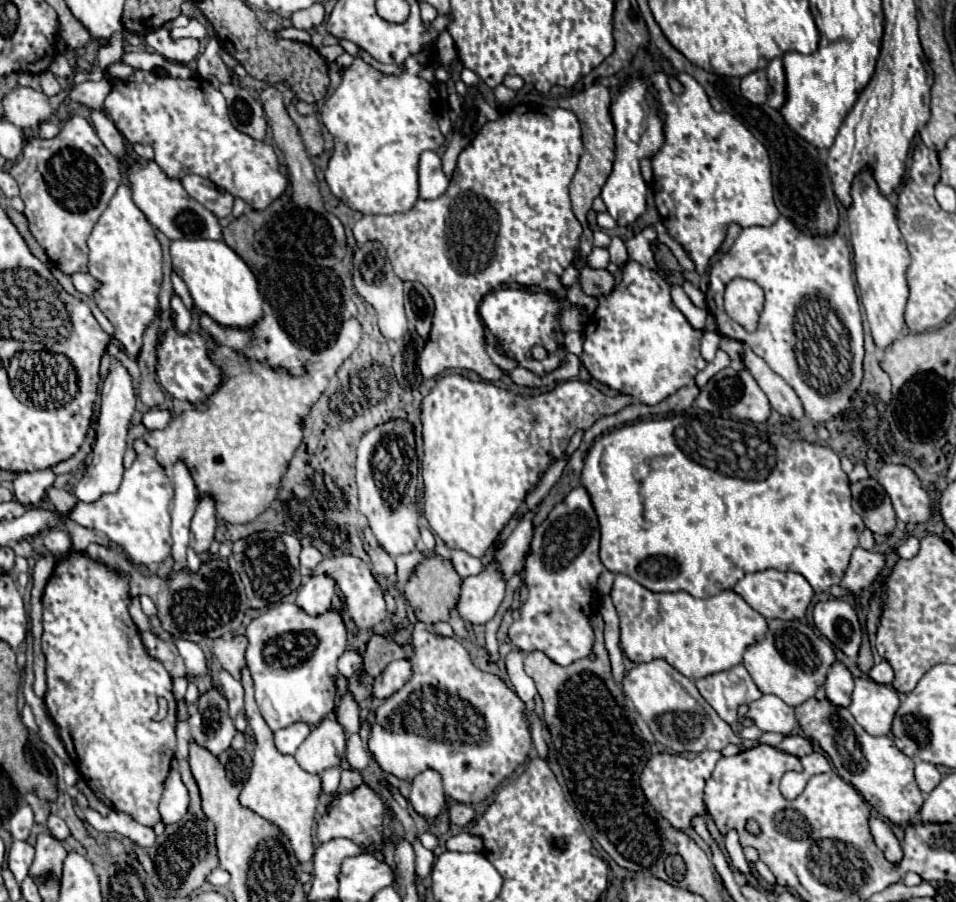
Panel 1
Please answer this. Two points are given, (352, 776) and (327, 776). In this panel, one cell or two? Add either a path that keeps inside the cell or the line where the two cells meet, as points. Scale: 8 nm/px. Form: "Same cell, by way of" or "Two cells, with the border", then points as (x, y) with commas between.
Two cells, with the border (333, 796), (335, 794), (335, 791), (337, 791), (337, 789), (339, 788), (340, 776), (344, 767)

